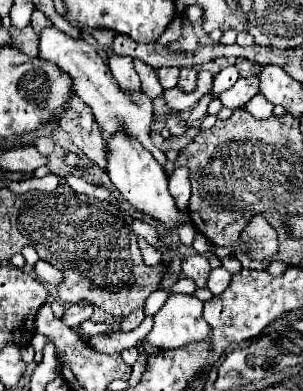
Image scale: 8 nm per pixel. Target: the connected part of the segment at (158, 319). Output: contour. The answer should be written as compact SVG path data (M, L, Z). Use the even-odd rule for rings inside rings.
M169 294L163 308L153 316L155 326L145 340L155 348L179 348L209 336L209 326L201 318L203 302L193 294Z

